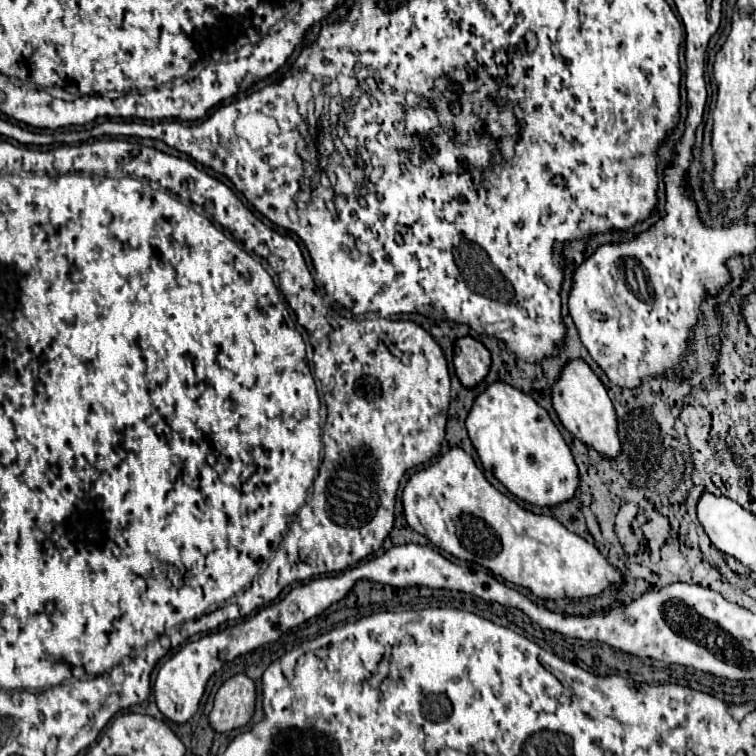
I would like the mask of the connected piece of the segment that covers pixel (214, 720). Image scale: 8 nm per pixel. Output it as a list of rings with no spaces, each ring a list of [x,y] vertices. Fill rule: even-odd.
[[[240,673],[230,677],[216,693],[214,707],[210,711],[210,727],[218,733],[226,733],[244,727],[254,713],[256,687],[254,681]]]

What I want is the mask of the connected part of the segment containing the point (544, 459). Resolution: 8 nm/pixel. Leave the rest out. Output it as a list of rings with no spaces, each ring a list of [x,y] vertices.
[[[500,381],[490,385],[476,397],[466,427],[482,467],[490,471],[516,499],[536,507],[554,507],[576,495],[580,479],[572,451],[550,415],[526,393]]]

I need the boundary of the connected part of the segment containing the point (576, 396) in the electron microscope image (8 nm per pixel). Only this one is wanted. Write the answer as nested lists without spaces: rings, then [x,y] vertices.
[[[582,359],[570,361],[564,367],[562,377],[558,379],[558,383],[554,385],[554,391],[552,391],[552,403],[554,403],[554,409],[556,409],[562,425],[574,437],[578,437],[584,445],[592,447],[606,459],[620,457],[622,441],[618,435],[618,417],[616,417],[614,405],[610,401],[604,385],[600,383],[600,379],[594,375],[594,371]]]

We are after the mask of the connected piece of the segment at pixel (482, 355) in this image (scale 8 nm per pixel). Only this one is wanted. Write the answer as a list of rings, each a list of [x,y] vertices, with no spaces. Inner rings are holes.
[[[462,337],[456,341],[454,367],[460,383],[466,389],[472,389],[488,375],[490,353],[480,341],[472,337]]]

